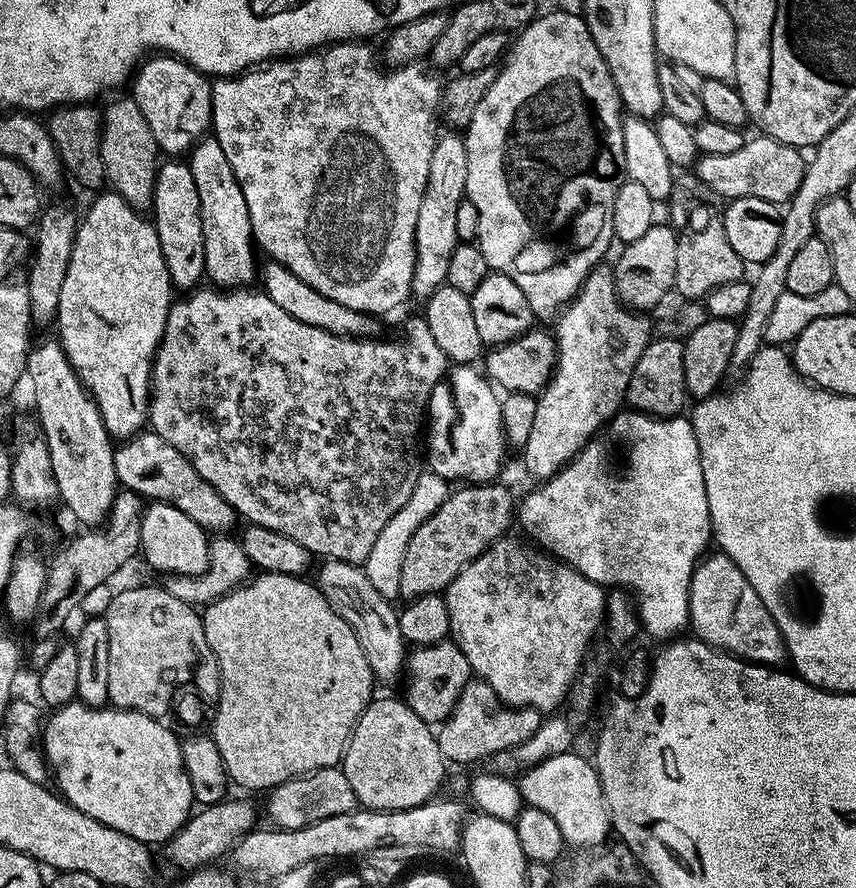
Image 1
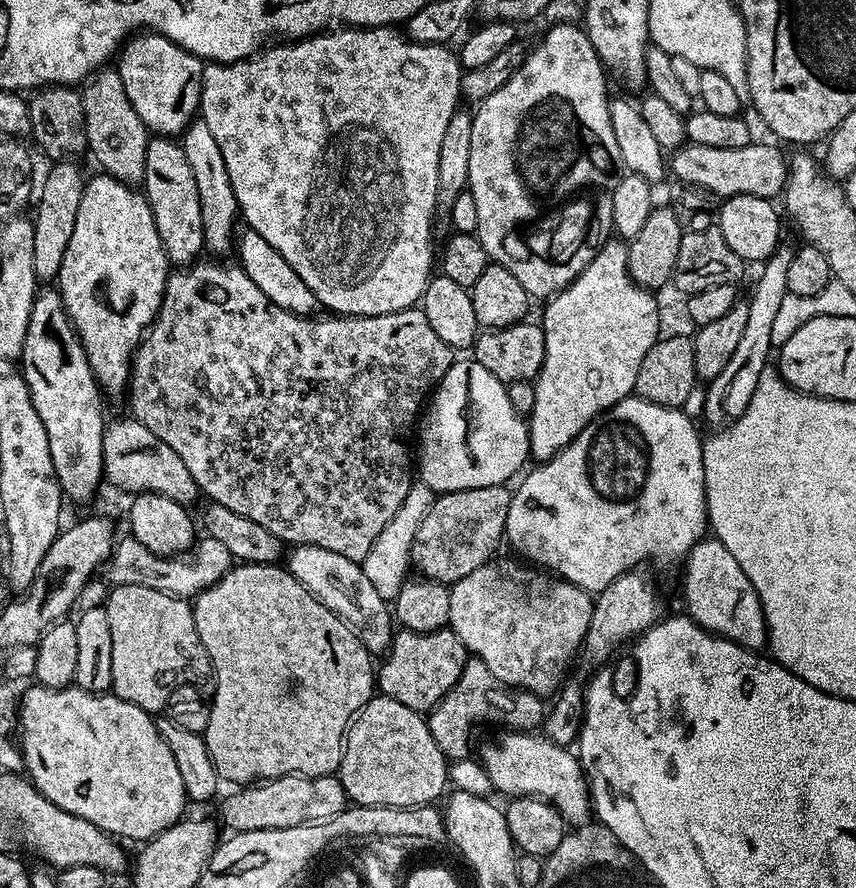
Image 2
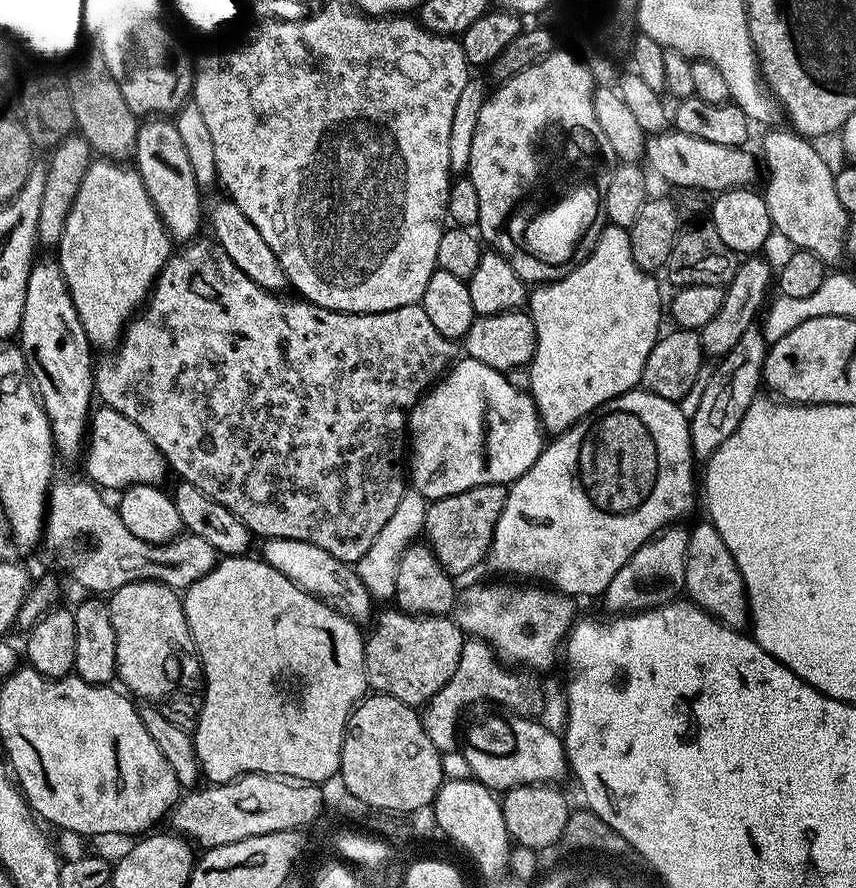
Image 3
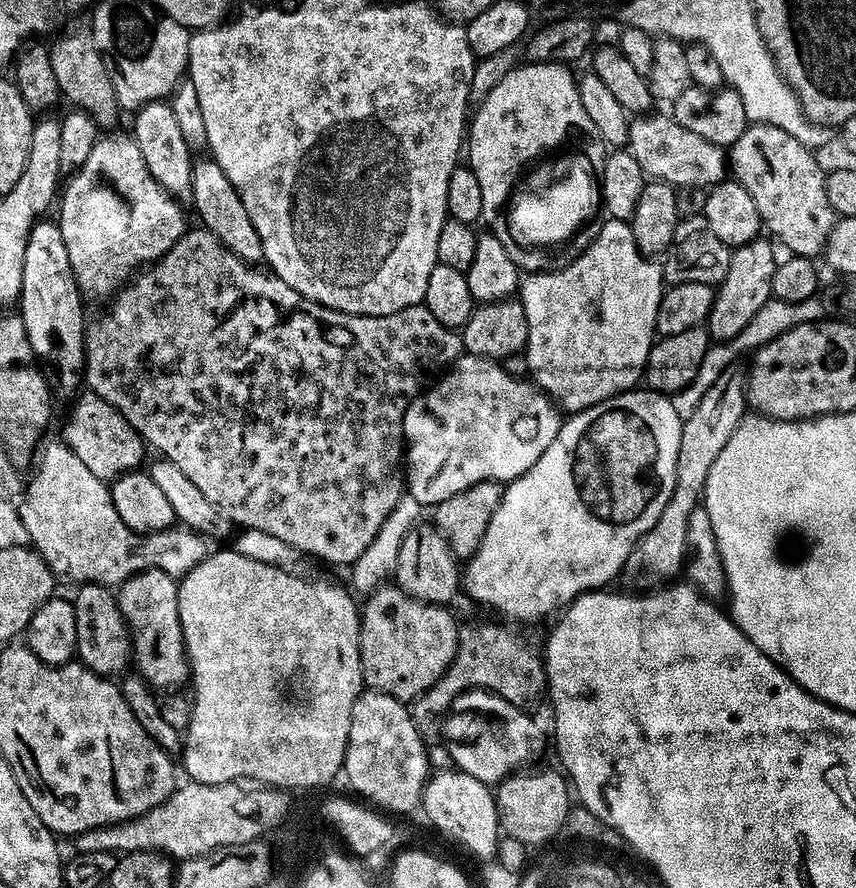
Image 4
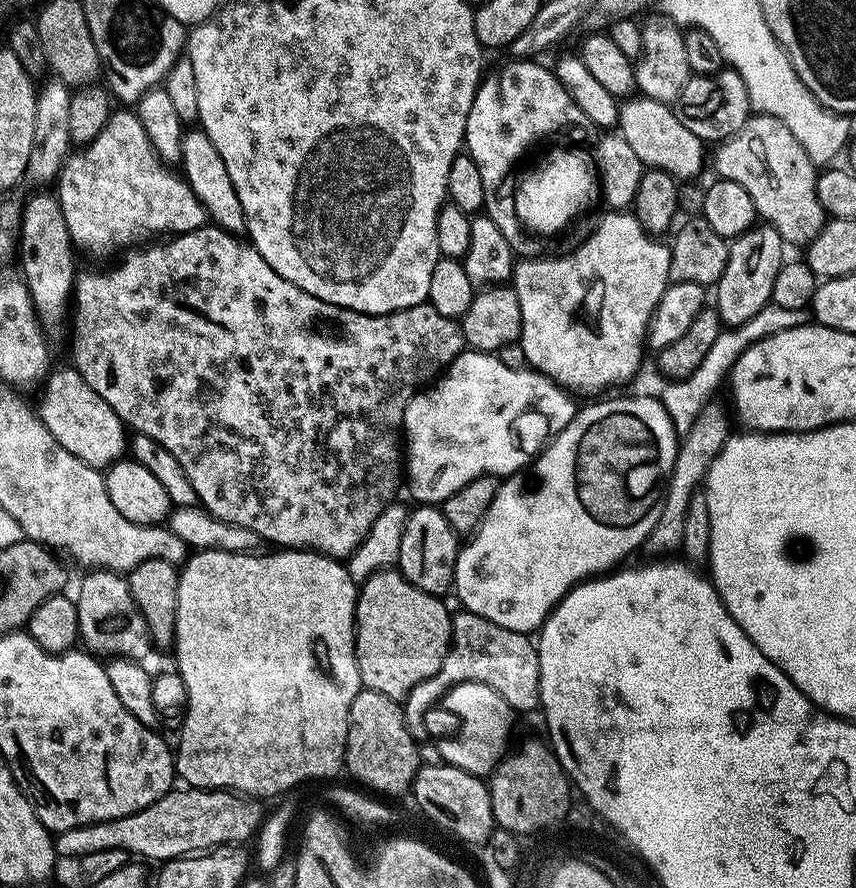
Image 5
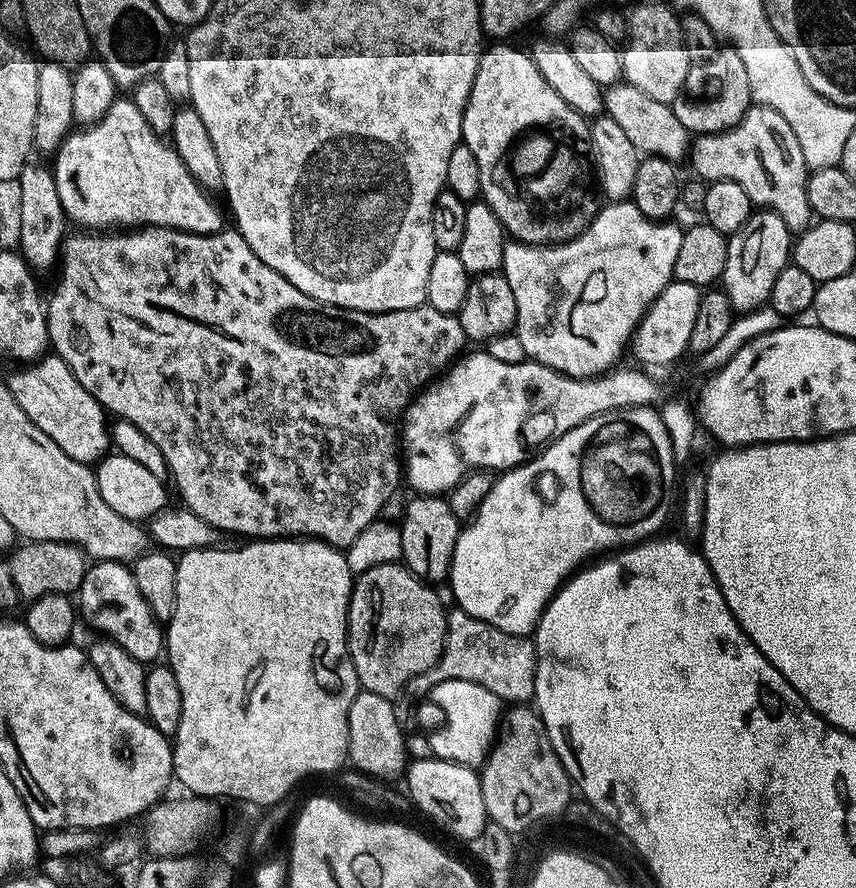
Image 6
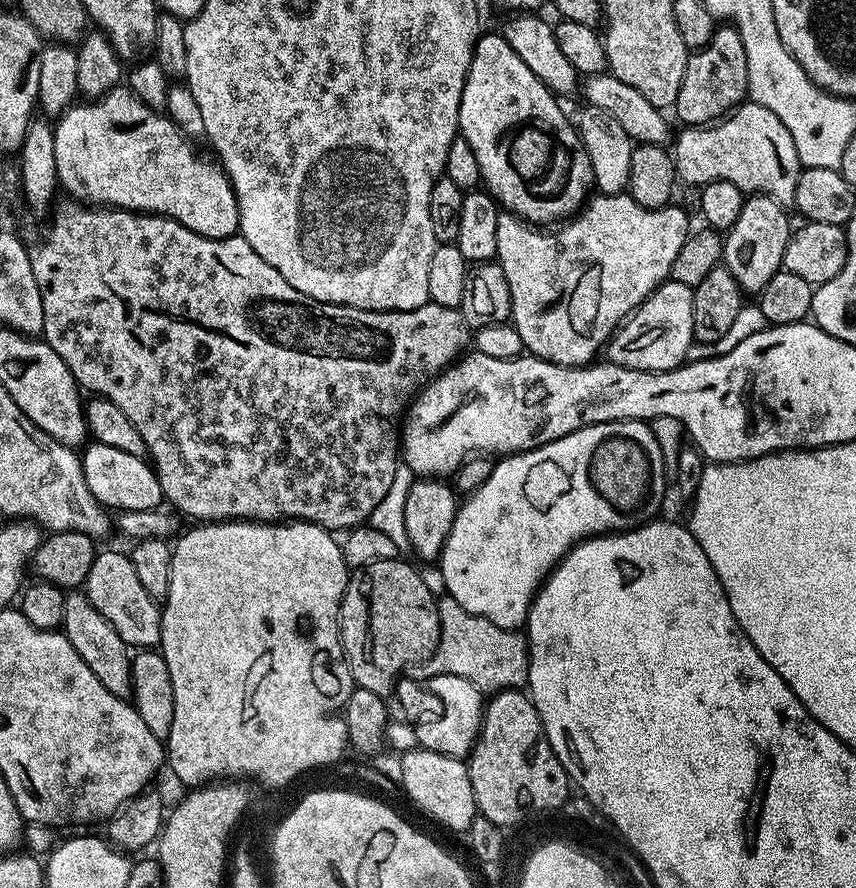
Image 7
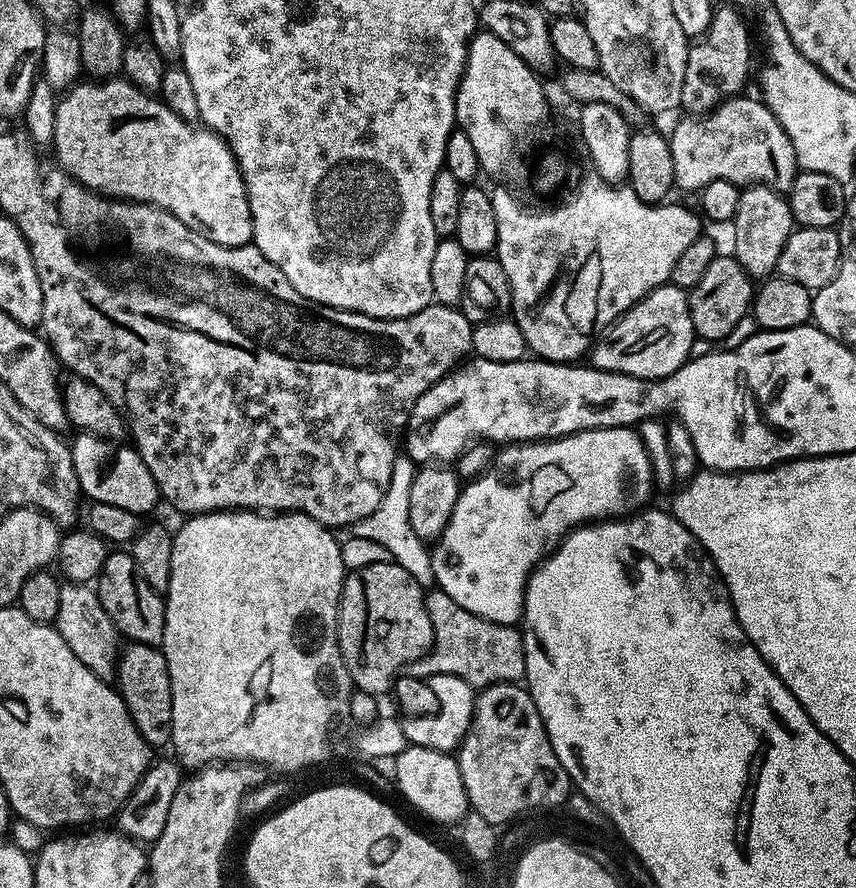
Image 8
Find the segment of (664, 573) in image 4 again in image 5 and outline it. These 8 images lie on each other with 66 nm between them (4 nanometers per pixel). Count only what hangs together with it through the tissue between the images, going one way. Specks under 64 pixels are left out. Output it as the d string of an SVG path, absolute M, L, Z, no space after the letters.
M710 402L698 414L698 418L694 422L694 426L690 431L682 436L676 450L676 461L672 467L672 473L668 479L668 493L664 499L662 506L662 515L659 516L658 522L654 522L654 530L650 530L650 534L644 539L643 551L648 551L652 558L664 558L667 552L677 551L682 542L682 526L686 522L686 510L690 506L690 498L698 491L698 489L707 481L708 471L714 462L714 458L718 458L718 454L722 450L722 446L727 442L730 435L728 429L728 416L730 420L730 412L727 407L724 408L717 402Z

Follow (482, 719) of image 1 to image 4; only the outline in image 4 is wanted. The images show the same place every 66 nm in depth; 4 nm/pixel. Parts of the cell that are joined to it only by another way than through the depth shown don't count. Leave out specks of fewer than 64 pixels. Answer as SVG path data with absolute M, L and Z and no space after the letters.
M464 624L460 629L458 650L454 654L454 662L411 705L412 721L416 724L425 741L437 739L436 719L451 709L452 703L463 694L473 690L492 692L496 696L506 698L514 706L525 710L532 707L546 696L546 677L544 662L539 651L536 652L528 644L523 644L512 632L507 632L500 624Z

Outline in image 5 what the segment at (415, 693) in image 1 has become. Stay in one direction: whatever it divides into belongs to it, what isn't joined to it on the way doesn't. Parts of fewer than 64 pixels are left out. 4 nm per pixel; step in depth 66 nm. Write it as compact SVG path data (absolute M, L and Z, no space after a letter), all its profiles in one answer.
M399 570L375 572L369 580L359 585L356 598L356 661L358 662L358 674L360 675L361 685L369 692L386 694L391 700L397 702L403 701L404 697L407 696L408 692L412 690L418 682L426 682L426 678L438 674L438 670L442 666L442 662L446 658L449 648L452 647L452 618L453 615L447 612L441 597L432 596L426 590L418 590L418 586L411 584Z

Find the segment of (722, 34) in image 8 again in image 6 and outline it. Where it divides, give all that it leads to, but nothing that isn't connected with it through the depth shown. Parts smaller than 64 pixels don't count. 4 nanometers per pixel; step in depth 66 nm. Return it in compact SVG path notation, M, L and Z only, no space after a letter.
M720 46L710 59L693 63L689 67L686 82L678 98L672 103L672 109L674 118L678 118L682 126L686 126L689 134L705 136L738 126L753 104L750 78L746 75L746 66L738 55L738 50L730 46Z

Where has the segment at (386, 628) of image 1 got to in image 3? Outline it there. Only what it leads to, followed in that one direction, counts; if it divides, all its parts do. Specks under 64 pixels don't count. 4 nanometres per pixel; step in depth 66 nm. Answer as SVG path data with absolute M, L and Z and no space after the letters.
M267 537L258 552L259 559L265 560L278 574L286 574L290 582L294 582L302 590L306 590L312 596L335 608L343 616L355 620L357 625L364 626L364 623L371 621L374 616L372 607L374 601L372 595L366 590L362 578L358 578L353 565L334 558L322 546L314 546L310 542L298 542L298 538L274 538Z

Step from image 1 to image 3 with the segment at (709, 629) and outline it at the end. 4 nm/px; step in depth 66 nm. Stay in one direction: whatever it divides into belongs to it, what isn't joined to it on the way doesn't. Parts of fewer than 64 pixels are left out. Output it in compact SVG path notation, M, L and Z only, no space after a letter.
M710 522L691 525L686 546L686 582L684 592L702 610L706 610L715 620L720 620L727 628L743 629L749 623L748 595L744 592L742 574L722 542L722 534Z

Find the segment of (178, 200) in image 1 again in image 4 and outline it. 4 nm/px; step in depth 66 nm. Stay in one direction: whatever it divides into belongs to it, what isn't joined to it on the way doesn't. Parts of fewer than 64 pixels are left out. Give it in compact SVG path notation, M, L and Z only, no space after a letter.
M155 100L135 109L136 121L132 124L130 135L135 140L138 150L142 150L142 158L146 162L146 170L176 200L188 202L192 199L191 174L194 163L194 152L186 146L186 138L178 127L171 103L168 100Z

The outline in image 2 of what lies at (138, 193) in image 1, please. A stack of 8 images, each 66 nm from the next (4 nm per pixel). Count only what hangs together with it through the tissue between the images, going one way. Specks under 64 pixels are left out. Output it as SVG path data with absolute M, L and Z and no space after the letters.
M105 66L88 77L82 88L82 106L86 114L87 151L92 152L107 175L124 184L139 185L146 170L150 133L142 118L138 118L134 106L130 106L126 86L115 67Z

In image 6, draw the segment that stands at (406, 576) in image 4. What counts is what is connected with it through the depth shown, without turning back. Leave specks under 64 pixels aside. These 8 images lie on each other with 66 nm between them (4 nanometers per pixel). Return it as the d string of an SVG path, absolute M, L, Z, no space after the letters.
M443 495L411 497L413 500L403 505L402 523L399 525L402 534L402 563L409 572L413 572L425 582L440 582L447 577L452 565L454 546L462 527L461 517L450 510Z

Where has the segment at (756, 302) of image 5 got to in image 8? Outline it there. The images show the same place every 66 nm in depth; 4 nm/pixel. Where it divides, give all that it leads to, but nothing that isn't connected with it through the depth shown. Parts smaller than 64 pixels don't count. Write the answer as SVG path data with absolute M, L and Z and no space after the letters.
M757 184L741 191L734 227L736 237L732 244L736 247L734 255L737 262L747 270L749 276L764 278L775 269L782 246L786 246L786 238L794 231L794 221L787 199L775 188Z

